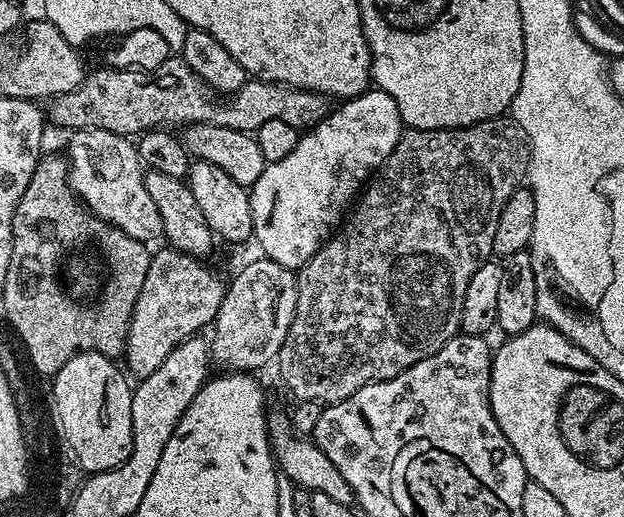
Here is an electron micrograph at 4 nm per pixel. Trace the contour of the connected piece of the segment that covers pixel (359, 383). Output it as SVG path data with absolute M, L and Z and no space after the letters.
M507 115L494 117L476 125L466 125L460 129L404 128L397 147L393 147L389 159L385 159L383 166L375 170L366 182L361 196L354 202L345 220L324 241L323 246L313 255L313 259L306 261L302 269L298 270L297 311L293 315L293 323L289 323L289 335L285 335L285 343L281 343L281 351L277 358L279 377L287 384L287 389L295 396L296 402L317 401L324 406L335 405L338 401L349 399L349 395L361 391L361 387L369 383L388 381L401 375L401 371L413 367L413 363L421 363L421 359L436 353L449 338L460 332L465 287L469 287L473 271L477 271L477 267L491 253L493 231L497 231L497 219L501 219L501 211L509 195L513 195L513 191L524 184L530 164L531 147L527 143L527 137L523 134L522 127Z

